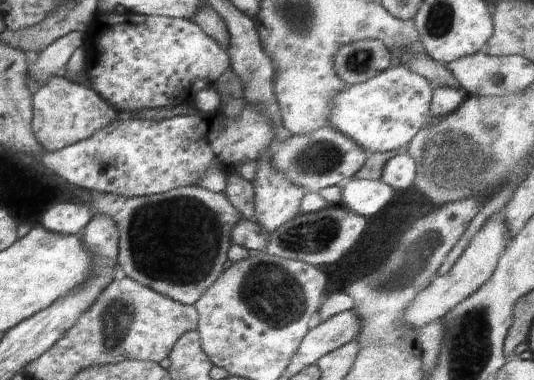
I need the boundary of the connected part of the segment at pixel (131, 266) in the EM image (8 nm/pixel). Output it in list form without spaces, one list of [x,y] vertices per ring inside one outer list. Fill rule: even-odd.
[[[198,186],[177,187],[173,190],[165,191],[161,194],[152,194],[149,196],[127,197],[116,195],[106,195],[106,193],[96,192],[96,195],[90,195],[86,191],[80,191],[80,188],[70,187],[76,197],[80,198],[80,202],[84,202],[94,213],[109,215],[119,227],[119,252],[117,255],[117,264],[123,269],[124,275],[132,278],[134,281],[151,287],[154,291],[175,299],[183,304],[195,304],[200,296],[219,278],[223,272],[224,263],[226,263],[228,249],[232,244],[231,231],[232,228],[242,219],[241,213],[228,201],[224,192],[213,192]]]

